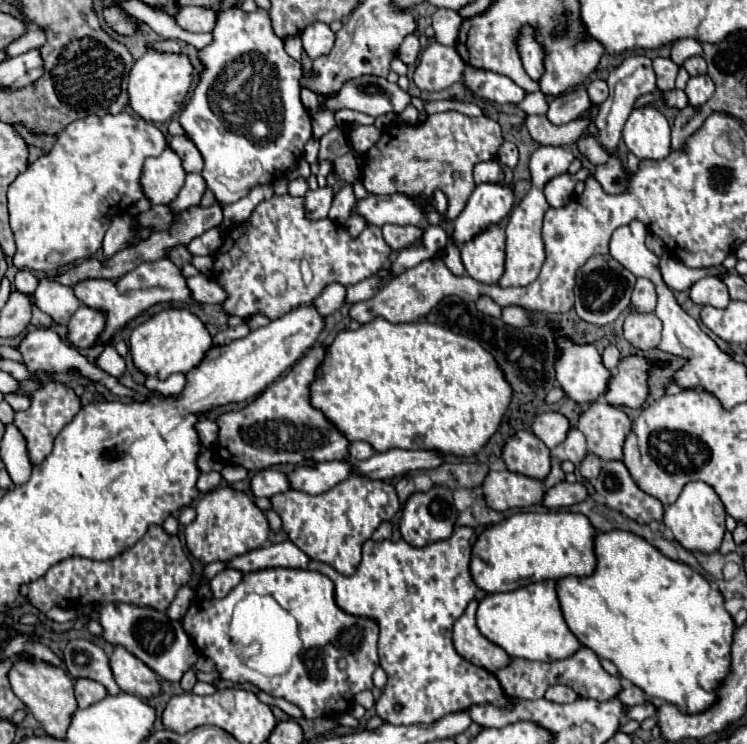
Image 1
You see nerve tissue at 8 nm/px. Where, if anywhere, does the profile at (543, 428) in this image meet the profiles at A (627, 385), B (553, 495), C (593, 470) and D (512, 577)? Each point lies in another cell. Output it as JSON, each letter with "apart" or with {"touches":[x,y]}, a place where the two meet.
{"A":"apart","B":"apart","C":"apart","D":"apart"}

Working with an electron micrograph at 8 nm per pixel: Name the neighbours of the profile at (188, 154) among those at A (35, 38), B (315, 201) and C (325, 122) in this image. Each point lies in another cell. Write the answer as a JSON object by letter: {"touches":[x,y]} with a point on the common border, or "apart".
{"A":"apart","B":"apart","C":"apart"}

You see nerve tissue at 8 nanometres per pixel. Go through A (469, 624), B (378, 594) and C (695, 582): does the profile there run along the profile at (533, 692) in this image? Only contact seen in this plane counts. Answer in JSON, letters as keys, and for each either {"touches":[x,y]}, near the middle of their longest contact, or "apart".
{"A":{"touches":[504,666]},"B":{"touches":[501,686]},"C":{"touches":[592,650]}}

